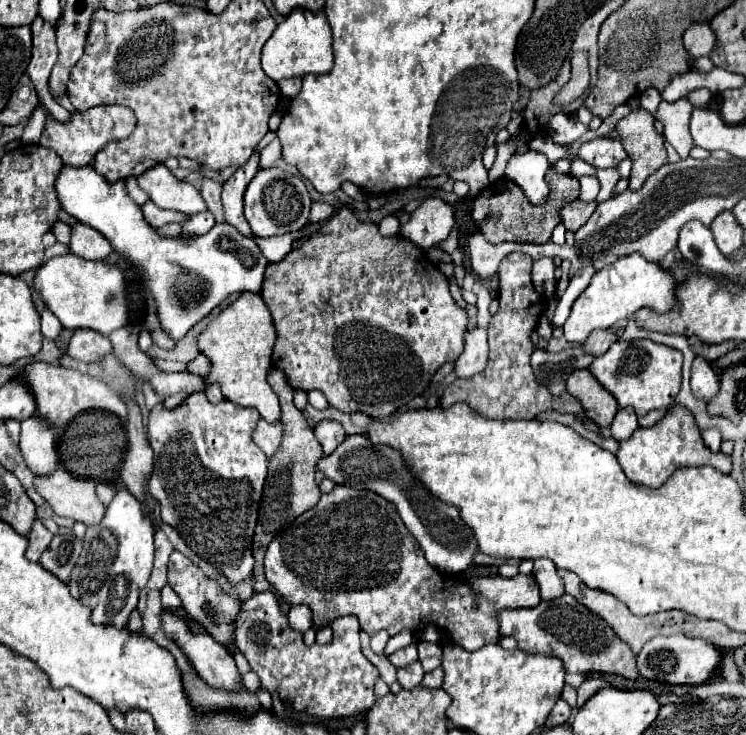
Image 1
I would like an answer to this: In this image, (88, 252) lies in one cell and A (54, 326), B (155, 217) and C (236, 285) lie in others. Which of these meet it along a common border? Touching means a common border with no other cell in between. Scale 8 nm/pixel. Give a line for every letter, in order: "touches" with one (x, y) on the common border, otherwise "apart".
A: apart
B: apart
C: touches (100, 233)

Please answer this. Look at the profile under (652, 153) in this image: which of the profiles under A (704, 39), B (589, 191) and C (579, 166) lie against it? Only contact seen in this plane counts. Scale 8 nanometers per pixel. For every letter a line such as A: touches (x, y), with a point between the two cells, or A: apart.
A: apart
B: apart
C: apart

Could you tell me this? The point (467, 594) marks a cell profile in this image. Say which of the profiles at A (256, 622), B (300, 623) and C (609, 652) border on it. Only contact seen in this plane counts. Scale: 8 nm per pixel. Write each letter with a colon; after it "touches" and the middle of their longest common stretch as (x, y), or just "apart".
A: touches (348, 615)
B: touches (309, 610)
C: touches (512, 608)

